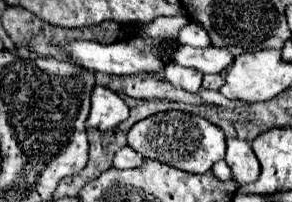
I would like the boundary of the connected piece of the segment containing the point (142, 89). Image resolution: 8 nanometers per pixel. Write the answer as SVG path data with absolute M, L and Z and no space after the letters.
M137 73L137 75L119 75L119 77L113 75L107 87L119 95L127 95L143 101L169 99L169 101L181 101L193 105L201 103L201 97L197 93L193 95L193 93L185 93L183 89L175 89L167 81L163 81L161 75L155 73Z

